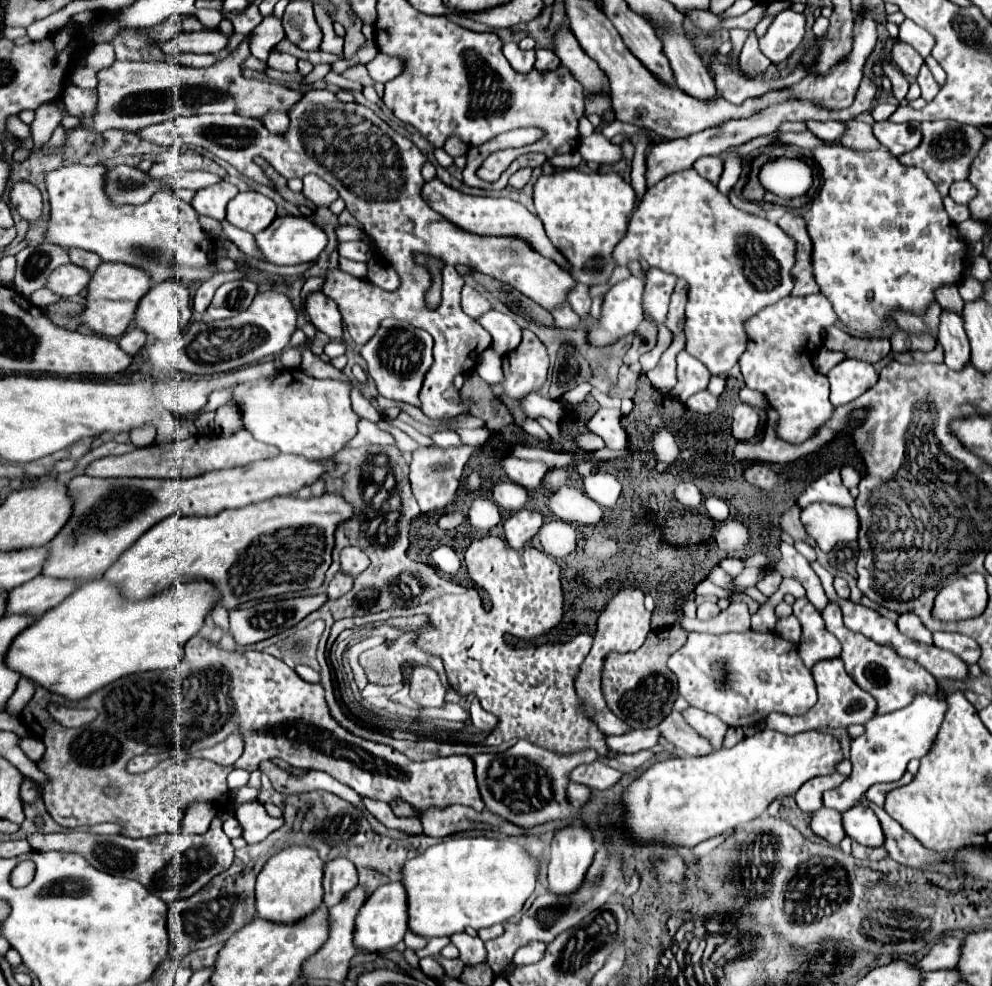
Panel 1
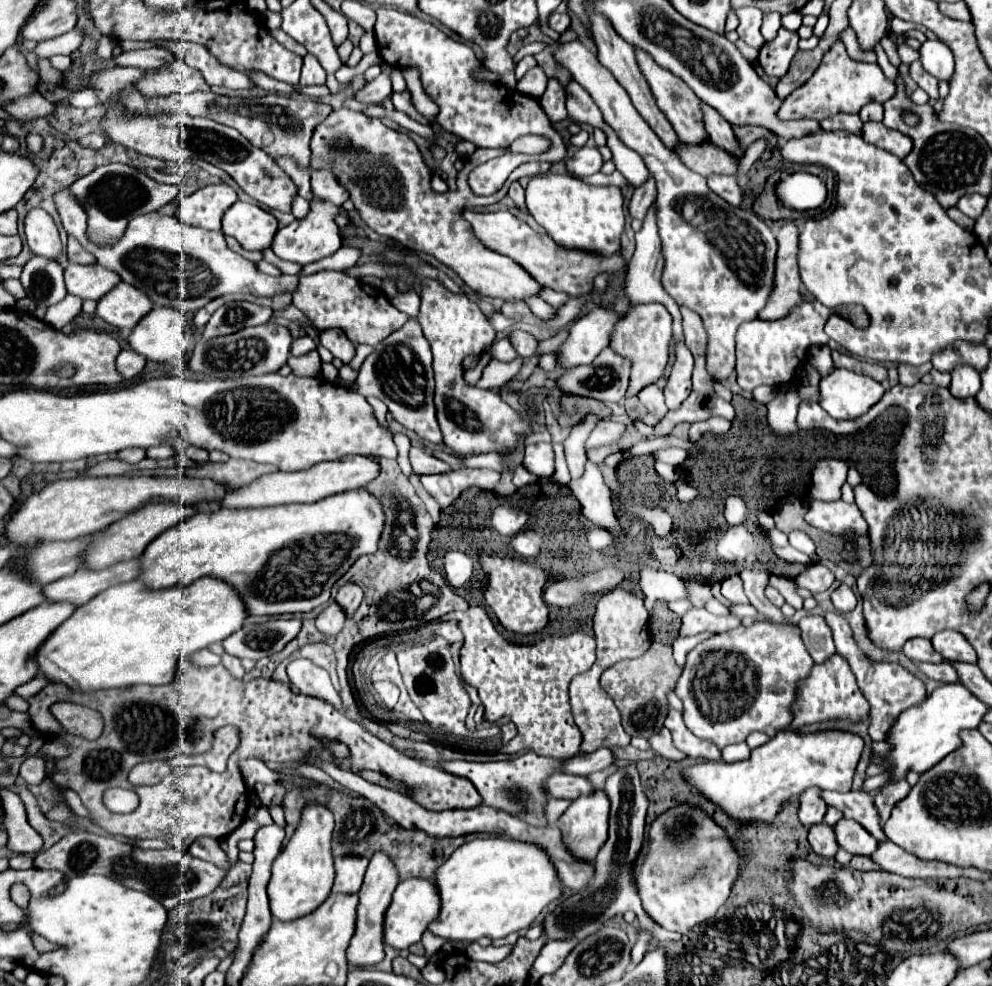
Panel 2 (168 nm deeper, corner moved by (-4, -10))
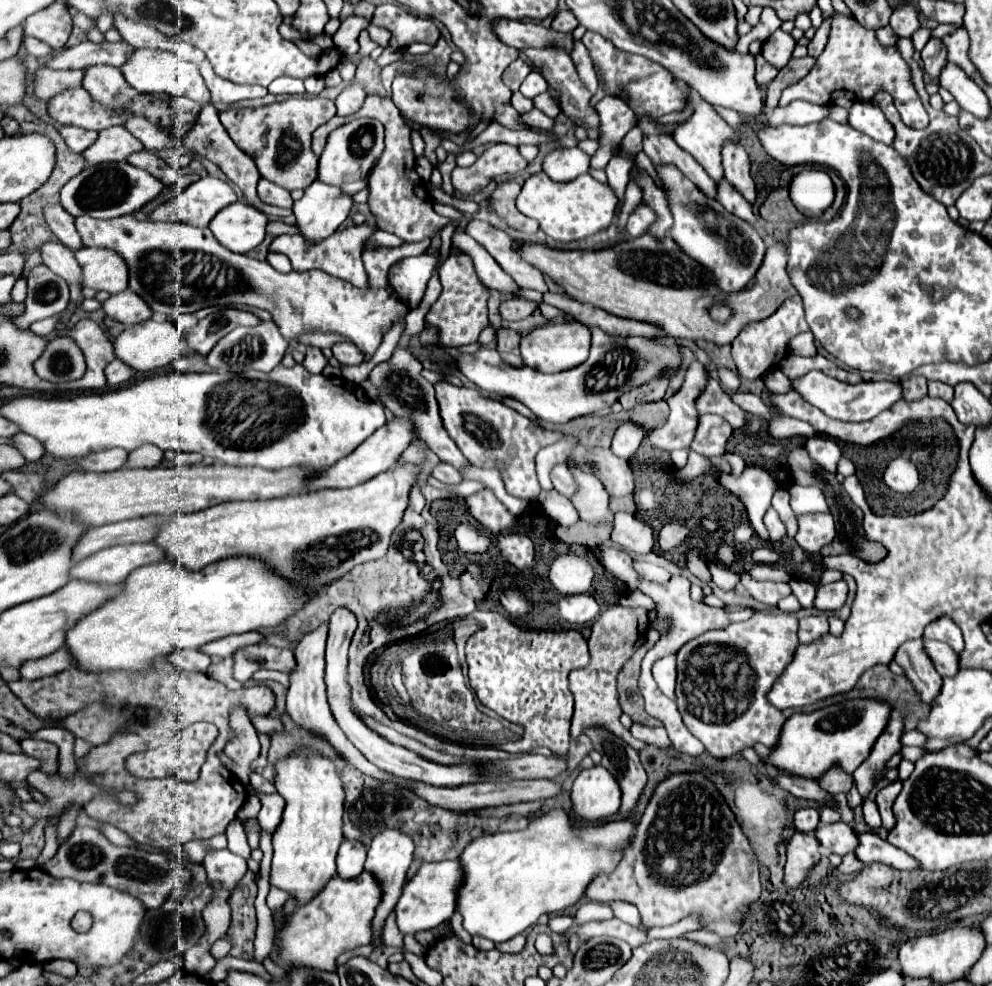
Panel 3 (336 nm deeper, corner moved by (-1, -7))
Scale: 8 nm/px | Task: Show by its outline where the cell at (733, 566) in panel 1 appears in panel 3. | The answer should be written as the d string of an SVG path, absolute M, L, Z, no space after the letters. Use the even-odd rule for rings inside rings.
M756 565L750 570L756 580L770 580L774 582L788 582L791 576L787 571L775 565Z

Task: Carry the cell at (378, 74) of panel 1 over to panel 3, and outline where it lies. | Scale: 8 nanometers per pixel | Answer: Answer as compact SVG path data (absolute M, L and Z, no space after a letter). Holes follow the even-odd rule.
M352 82L344 88L344 92L336 98L336 116L350 116L350 114L356 114L362 104L364 104L364 98L366 98L366 92L360 84Z

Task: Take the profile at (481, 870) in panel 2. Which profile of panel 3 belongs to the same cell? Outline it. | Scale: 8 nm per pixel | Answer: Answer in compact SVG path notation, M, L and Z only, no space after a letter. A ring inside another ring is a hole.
M554 808L530 820L524 830L476 838L460 856L466 872L458 898L464 928L492 942L504 942L526 932L542 914L574 906L598 874L610 874L618 866L634 832L636 822L632 818L588 826L574 824L564 808Z

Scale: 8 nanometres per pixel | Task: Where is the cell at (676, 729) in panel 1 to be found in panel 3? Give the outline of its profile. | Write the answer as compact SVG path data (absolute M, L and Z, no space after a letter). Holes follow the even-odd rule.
M634 722L630 732L634 738L644 740L646 744L654 744L658 748L670 748L672 746L668 740L668 734L664 732L664 726L644 726L644 724Z

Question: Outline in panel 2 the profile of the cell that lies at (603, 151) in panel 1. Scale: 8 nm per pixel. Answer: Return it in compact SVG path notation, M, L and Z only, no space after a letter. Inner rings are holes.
M581 147L573 157L567 159L567 169L573 177L587 177L601 169L603 157L597 147Z

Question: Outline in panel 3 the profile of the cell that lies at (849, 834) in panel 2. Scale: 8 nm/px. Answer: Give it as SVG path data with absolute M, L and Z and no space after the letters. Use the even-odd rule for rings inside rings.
M820 822L814 834L816 834L820 848L826 854L838 854L838 856L854 852L856 840L858 840L856 832L844 822L836 822L836 824L822 824Z

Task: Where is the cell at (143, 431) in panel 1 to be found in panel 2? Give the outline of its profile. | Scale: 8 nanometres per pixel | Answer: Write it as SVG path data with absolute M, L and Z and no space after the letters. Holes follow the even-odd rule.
M131 447L127 451L119 451L119 455L117 455L117 459L127 461L127 463L139 463L143 457L145 457L145 449L139 449L139 447Z

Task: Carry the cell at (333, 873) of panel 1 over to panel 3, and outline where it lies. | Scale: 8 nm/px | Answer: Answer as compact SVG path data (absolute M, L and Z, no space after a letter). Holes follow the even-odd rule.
M344 840L340 844L338 850L338 876L342 878L352 878L352 876L360 876L360 872L364 870L364 862L366 862L366 846L362 842L356 840Z

